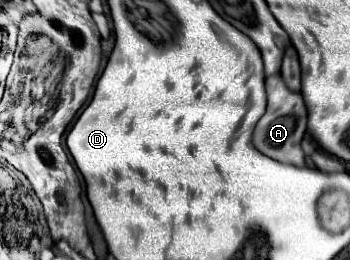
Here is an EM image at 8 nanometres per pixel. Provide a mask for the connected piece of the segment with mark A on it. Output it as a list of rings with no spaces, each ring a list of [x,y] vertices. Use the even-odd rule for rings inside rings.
[[[272,75],[266,79],[266,93],[268,93],[268,107],[254,129],[254,137],[252,137],[254,147],[270,159],[304,167],[304,153],[300,141],[306,131],[306,107],[302,95],[290,91],[280,75]]]

